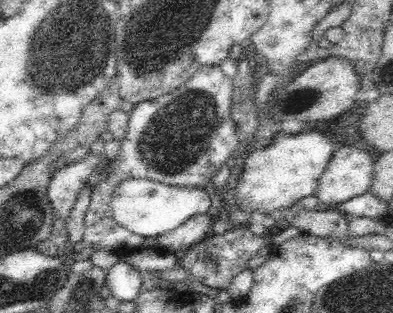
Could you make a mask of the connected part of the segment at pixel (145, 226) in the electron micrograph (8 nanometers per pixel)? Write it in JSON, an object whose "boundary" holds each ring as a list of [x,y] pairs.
{"boundary":[[[129,179],[121,183],[110,202],[114,221],[139,238],[156,239],[170,233],[189,218],[205,214],[210,208],[210,194],[205,188],[166,185],[147,179]]]}

